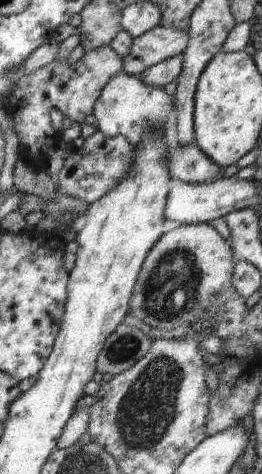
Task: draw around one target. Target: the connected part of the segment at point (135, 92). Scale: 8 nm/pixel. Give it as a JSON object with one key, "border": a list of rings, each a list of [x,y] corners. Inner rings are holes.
{"border":[[[125,73],[116,74],[102,90],[100,100],[94,104],[93,115],[98,122],[97,131],[113,138],[124,136],[132,146],[137,146],[143,139],[146,129],[158,131],[165,137],[165,145],[176,148],[177,117],[172,96],[164,89],[143,84],[140,79]]]}

